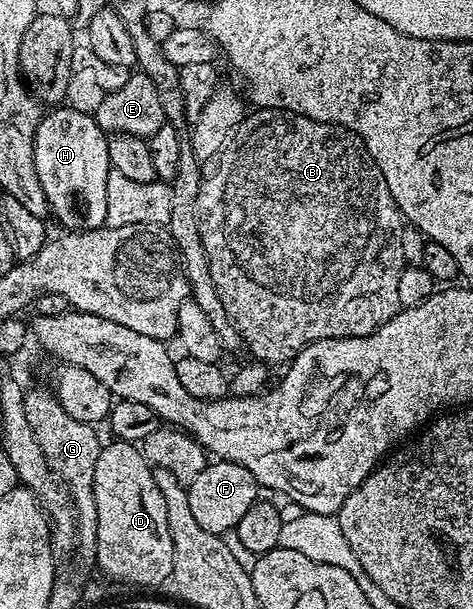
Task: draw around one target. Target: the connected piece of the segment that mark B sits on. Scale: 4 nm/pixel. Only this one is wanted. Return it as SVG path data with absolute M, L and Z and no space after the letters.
M259 109L254 113L258 114L250 112L245 115L238 125L234 139L213 163L214 171L207 173L200 184L200 240L208 256L208 268L212 284L216 284L216 296L220 296L220 304L224 304L224 312L237 328L245 349L250 349L254 353L251 355L259 362L288 364L308 344L329 338L368 336L398 313L400 305L397 300L397 280L404 267L401 235L404 218L398 211L380 168L370 158L361 137L353 129L338 126L335 122L317 122L303 114L295 114L292 110Z

